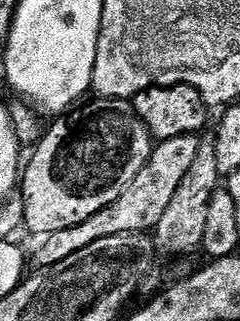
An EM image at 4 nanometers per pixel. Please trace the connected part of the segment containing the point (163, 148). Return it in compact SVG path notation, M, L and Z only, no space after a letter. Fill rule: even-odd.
M199 135L179 136L169 140L159 141L152 149L152 157L142 166L142 174L126 186L126 194L118 198L118 202L110 202L98 214L86 218L86 222L78 222L78 226L70 226L61 232L53 232L51 236L43 241L44 244L37 254L37 265L40 268L49 268L66 258L70 254L78 254L90 242L98 242L98 238L114 238L114 234L130 234L131 232L151 233L158 226L162 214L166 214L166 206L174 199L174 190L182 186L182 178L190 174L190 166L194 158L198 158L202 140Z

